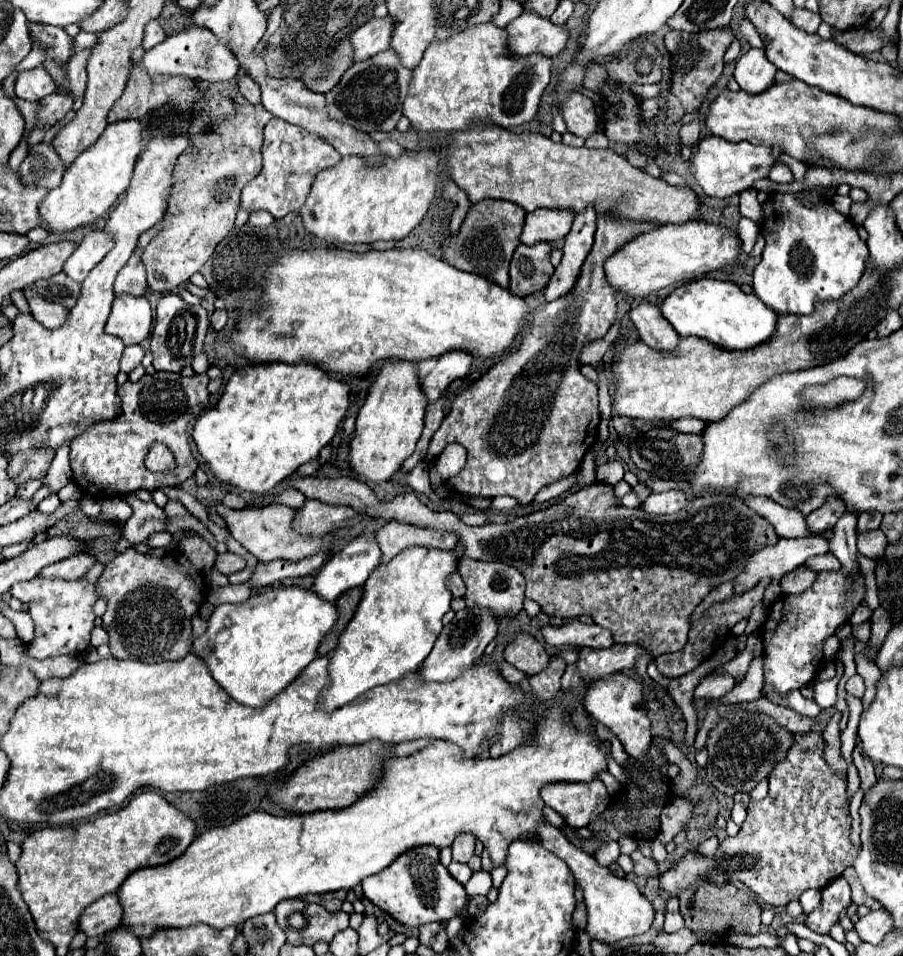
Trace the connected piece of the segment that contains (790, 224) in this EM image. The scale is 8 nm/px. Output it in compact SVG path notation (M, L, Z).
M771 193L763 203L765 219L761 223L761 235L765 237L765 249L761 263L753 271L753 291L755 295L777 313L811 315L815 303L827 299L839 299L849 293L865 271L865 259L869 257L867 243L857 235L855 225L849 217L835 211L831 201L819 201L815 205L805 205L801 201L803 193Z

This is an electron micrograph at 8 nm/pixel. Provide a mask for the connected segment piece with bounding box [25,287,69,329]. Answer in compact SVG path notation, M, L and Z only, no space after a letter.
M31 287L25 289L25 297L29 301L29 307L31 307L31 315L41 323L45 325L47 329L57 329L61 327L67 317L69 317L69 309L65 309L63 305L57 305L57 303L51 303L47 299L41 299Z

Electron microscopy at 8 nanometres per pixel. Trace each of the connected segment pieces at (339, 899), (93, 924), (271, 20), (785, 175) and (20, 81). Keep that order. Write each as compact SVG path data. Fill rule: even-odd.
M337 891L337 893L323 893L323 895L309 895L309 897L303 897L305 903L317 903L317 905L323 905L327 911L339 911L341 909L341 903L345 901L347 897L347 891Z
M105 895L89 905L79 917L79 931L83 931L87 937L101 937L121 923L121 913L123 909L117 901L117 895Z
M278 5L277 7L275 7L272 11L271 14L268 18L268 25L267 25L267 30L264 34L264 36L262 37L261 41L259 42L259 44L257 45L257 48L260 48L263 43L268 40L268 38L270 36L272 36L275 31L279 28L281 21L282 21L282 15L284 12L284 7L283 5Z
M777 161L777 163L773 165L771 173L769 173L769 179L771 179L773 183L791 183L791 181L793 181L793 175L791 175L791 171L789 171L789 167L787 167L785 163Z
M37 67L31 71L19 71L15 81L15 95L19 99L41 101L51 93L55 93L55 83L43 67Z

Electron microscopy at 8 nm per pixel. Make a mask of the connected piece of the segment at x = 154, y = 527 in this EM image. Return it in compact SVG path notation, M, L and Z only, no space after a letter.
M127 495L125 501L133 509L133 515L129 517L129 521L123 527L123 537L131 545L145 543L151 533L165 529L165 511L161 507L157 507L153 501L143 503L135 495Z

